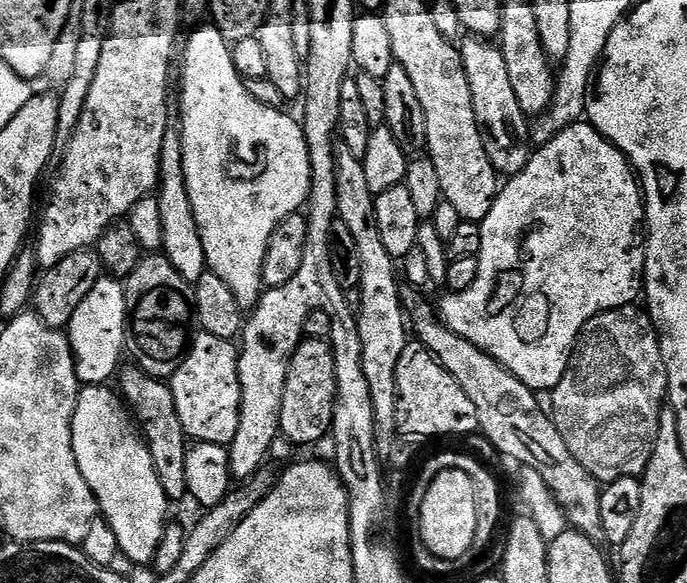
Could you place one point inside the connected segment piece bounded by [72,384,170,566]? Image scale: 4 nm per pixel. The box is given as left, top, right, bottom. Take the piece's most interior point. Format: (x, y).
(114, 457)

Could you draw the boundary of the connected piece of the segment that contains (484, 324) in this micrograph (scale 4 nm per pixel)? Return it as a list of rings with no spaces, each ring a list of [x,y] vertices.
[[[574,122],[566,130],[562,130],[550,142],[539,145],[528,159],[528,165],[518,175],[511,177],[508,184],[496,193],[496,201],[492,203],[490,214],[479,221],[480,252],[476,256],[478,262],[478,278],[470,282],[470,286],[461,292],[448,292],[438,303],[438,315],[445,326],[454,330],[462,338],[466,338],[481,348],[490,358],[494,358],[514,378],[521,380],[527,388],[537,394],[547,393],[562,382],[562,374],[566,374],[568,360],[576,347],[576,340],[586,325],[599,312],[609,312],[611,308],[626,308],[641,291],[644,282],[644,244],[642,229],[645,227],[644,198],[639,179],[628,159],[625,158],[606,137],[587,122]]]

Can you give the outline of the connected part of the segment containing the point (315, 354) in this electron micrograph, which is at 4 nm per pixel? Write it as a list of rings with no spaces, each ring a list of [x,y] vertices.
[[[301,339],[294,350],[282,394],[280,436],[292,444],[313,446],[334,428],[336,416],[336,367],[328,340]]]

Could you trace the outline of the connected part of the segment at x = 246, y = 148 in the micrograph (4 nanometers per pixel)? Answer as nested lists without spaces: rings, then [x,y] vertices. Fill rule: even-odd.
[[[215,26],[200,28],[188,40],[184,48],[184,65],[180,68],[180,85],[178,91],[181,98],[182,116],[182,166],[185,167],[186,190],[189,192],[190,206],[193,208],[194,220],[197,222],[198,234],[201,235],[202,249],[205,251],[207,271],[218,274],[230,290],[234,290],[234,298],[238,298],[240,307],[251,310],[256,307],[262,293],[265,291],[264,279],[262,278],[262,266],[266,258],[266,246],[270,242],[270,234],[288,216],[295,216],[301,211],[302,202],[308,198],[308,143],[304,137],[304,129],[301,121],[292,116],[287,116],[287,111],[262,106],[258,98],[250,94],[244,85],[245,79],[238,74],[238,70],[232,61],[233,49],[229,41],[222,38],[222,34]]]

